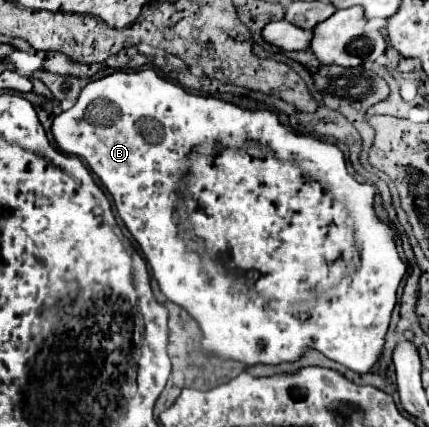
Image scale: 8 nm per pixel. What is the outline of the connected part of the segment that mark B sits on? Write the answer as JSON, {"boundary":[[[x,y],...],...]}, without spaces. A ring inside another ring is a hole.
{"boundary":[[[145,69],[145,71],[133,71],[133,73],[127,73],[127,71],[115,71],[115,73],[111,73],[111,75],[107,75],[107,77],[101,77],[101,79],[97,79],[97,81],[91,81],[91,83],[87,83],[87,85],[85,85],[85,87],[83,87],[83,89],[81,89],[81,95],[79,95],[79,99],[77,99],[77,103],[75,103],[75,105],[73,105],[73,107],[71,107],[71,109],[69,109],[69,111],[63,111],[63,113],[59,113],[59,115],[57,115],[57,117],[55,117],[55,121],[53,121],[53,135],[55,135],[55,141],[57,141],[57,147],[59,147],[59,149],[61,149],[61,151],[65,151],[65,153],[69,153],[69,155],[77,155],[77,157],[81,157],[81,159],[83,159],[83,161],[85,161],[85,163],[87,163],[87,165],[89,165],[89,167],[91,167],[91,171],[93,171],[93,173],[95,173],[95,175],[97,175],[97,177],[99,177],[99,179],[101,179],[101,183],[103,183],[103,185],[105,185],[105,189],[107,189],[107,191],[109,191],[109,193],[111,193],[111,197],[113,197],[113,201],[115,201],[115,207],[117,207],[117,213],[119,213],[119,217],[121,217],[121,219],[123,219],[123,223],[125,223],[125,227],[127,227],[127,229],[129,229],[129,233],[131,233],[131,235],[133,235],[133,237],[135,237],[135,239],[137,239],[137,243],[139,243],[139,247],[141,247],[141,251],[143,251],[143,255],[145,255],[145,259],[147,259],[147,264],[149,264],[149,265],[148,265],[148,266],[149,266],[149,268],[150,268],[150,270],[151,270],[151,274],[152,274],[152,277],[153,277],[153,278],[154,278],[154,279],[155,279],[155,280],[157,280],[157,283],[158,283],[158,285],[159,285],[159,289],[160,289],[160,292],[161,292],[161,293],[162,293],[162,295],[165,295],[165,299],[167,299],[167,301],[169,301],[169,300],[168,300],[168,299],[171,299],[171,301],[173,301],[173,302],[171,302],[171,301],[169,301],[169,303],[171,303],[171,305],[181,305],[181,307],[183,307],[183,309],[187,309],[187,311],[189,311],[189,315],[191,315],[191,317],[193,317],[193,319],[195,319],[195,321],[197,321],[197,323],[199,323],[199,327],[201,327],[201,349],[203,349],[203,353],[205,353],[205,355],[213,355],[213,357],[219,357],[219,359],[223,359],[223,361],[229,361],[229,359],[231,359],[231,361],[241,361],[241,363],[245,363],[245,365],[249,365],[249,367],[251,367],[251,365],[281,365],[281,363],[295,363],[295,361],[299,361],[299,359],[301,359],[301,355],[303,355],[303,353],[305,353],[305,349],[311,349],[311,347],[317,347],[317,345],[315,345],[315,341],[319,341],[319,337],[323,337],[323,343],[321,343],[321,351],[323,351],[323,353],[325,353],[325,355],[327,355],[327,357],[329,357],[329,359],[333,359],[333,361],[337,361],[337,363],[341,363],[341,365],[345,365],[345,367],[349,367],[349,369],[353,369],[353,371],[357,371],[357,373],[369,373],[369,371],[371,371],[371,367],[373,367],[373,365],[375,365],[375,363],[377,363],[377,361],[379,361],[379,357],[381,357],[381,351],[383,351],[383,345],[385,345],[385,333],[387,333],[387,329],[389,329],[389,319],[391,319],[391,313],[393,313],[393,307],[395,307],[395,303],[397,303],[397,287],[399,287],[399,283],[401,283],[401,279],[403,279],[403,275],[405,275],[405,273],[407,273],[407,265],[405,265],[405,261],[403,261],[403,259],[401,259],[401,257],[399,257],[399,253],[397,253],[397,249],[396,249],[396,246],[395,246],[395,237],[396,237],[396,236],[397,236],[397,234],[396,234],[396,233],[395,233],[395,231],[394,231],[394,229],[393,229],[393,226],[391,226],[391,224],[390,224],[390,223],[389,223],[389,222],[388,222],[388,223],[387,223],[387,221],[383,221],[383,219],[381,219],[381,217],[379,217],[379,215],[377,215],[377,213],[375,213],[375,209],[373,209],[373,199],[375,199],[375,193],[377,193],[377,189],[375,189],[375,185],[371,185],[371,183],[367,183],[367,181],[365,181],[365,183],[359,183],[359,181],[357,181],[357,179],[355,179],[355,177],[351,177],[351,175],[349,175],[349,173],[347,173],[347,167],[345,167],[345,153],[343,153],[343,151],[341,151],[341,149],[339,149],[339,147],[337,147],[337,145],[335,145],[335,143],[327,143],[327,141],[321,141],[321,139],[317,139],[317,137],[311,137],[311,135],[297,135],[297,133],[293,133],[293,131],[291,131],[291,129],[289,129],[289,127],[285,127],[285,125],[281,125],[281,121],[279,121],[279,117],[277,117],[277,113],[273,113],[273,111],[267,111],[267,109],[245,109],[245,107],[239,107],[239,105],[235,105],[235,103],[231,103],[231,101],[223,101],[223,99],[217,99],[217,97],[211,97],[211,95],[209,95],[209,97],[201,97],[201,95],[193,95],[193,93],[187,93],[187,91],[185,91],[185,89],[183,89],[183,87],[179,87],[179,85],[175,85],[175,83],[171,83],[171,81],[165,81],[165,79],[163,79],[163,77],[159,77],[159,75],[157,75],[157,73],[155,73],[155,69]],[[251,143],[255,143],[255,145],[257,145],[257,147],[255,147],[255,149],[257,149],[257,153],[255,153],[255,151],[253,151],[253,153],[251,153],[251,151],[249,151],[249,149],[247,149],[247,147],[249,147],[249,145],[251,145]],[[255,275],[258,275],[258,285],[260,285],[260,287],[261,287],[261,285],[262,285],[262,286],[263,286],[263,287],[266,287],[266,290],[263,290],[263,294],[262,294],[262,295],[261,295],[261,294],[259,294],[259,293],[257,293],[257,291],[256,291],[256,290],[255,290],[255,289],[256,289],[256,288],[257,288],[257,286],[258,286],[258,285],[257,285],[257,284],[256,284],[256,283],[257,283],[257,281],[256,281],[256,279],[255,279]],[[321,301],[327,301],[327,305],[325,305],[325,309],[315,309],[315,311],[313,311],[313,313],[311,313],[311,312],[312,312],[312,310],[313,310],[313,308],[314,308],[314,304],[317,304],[317,305],[319,305],[319,303],[320,303],[320,302],[321,302]],[[282,310],[285,310],[285,312],[286,312],[286,311],[288,311],[288,312],[289,312],[289,313],[292,313],[292,314],[294,314],[294,315],[301,315],[301,314],[307,314],[307,315],[309,315],[309,314],[310,314],[310,313],[311,313],[311,315],[309,315],[309,317],[307,317],[307,315],[305,315],[305,319],[293,319],[293,315],[280,315],[280,311],[282,311]],[[355,353],[363,353],[363,363],[349,363],[349,357],[353,357],[353,355],[355,355]]]}

